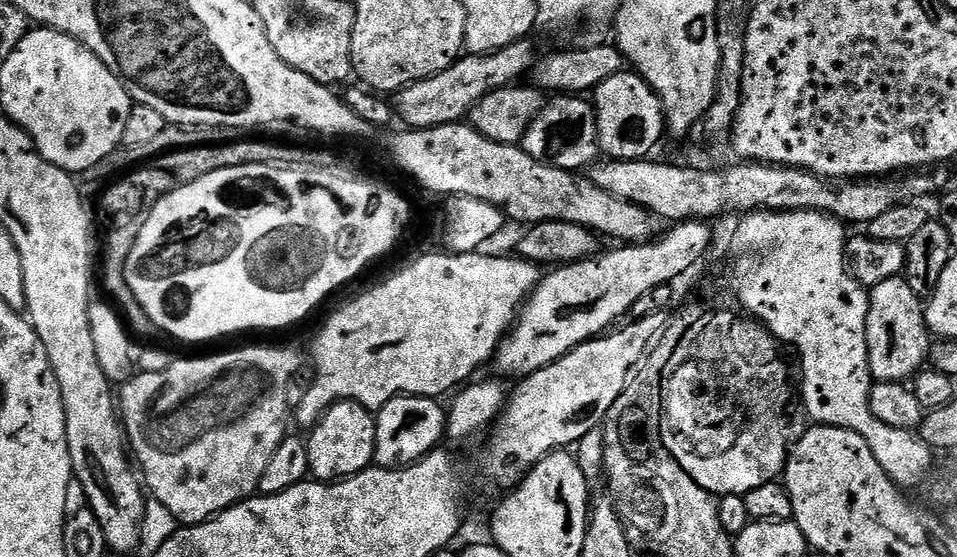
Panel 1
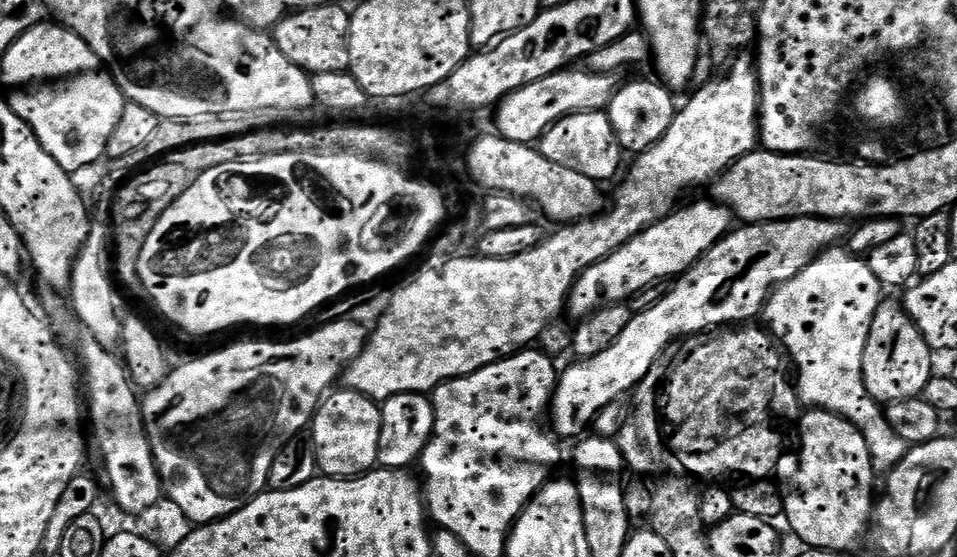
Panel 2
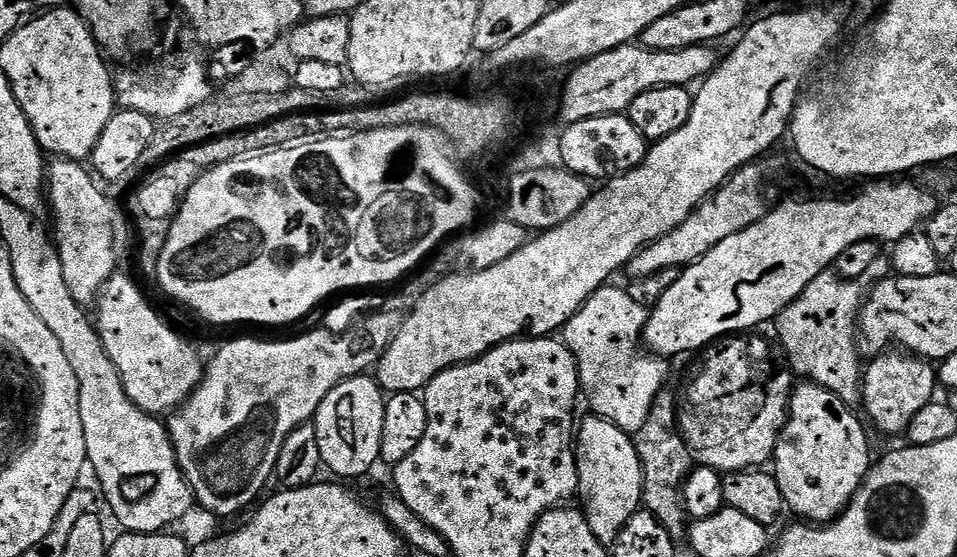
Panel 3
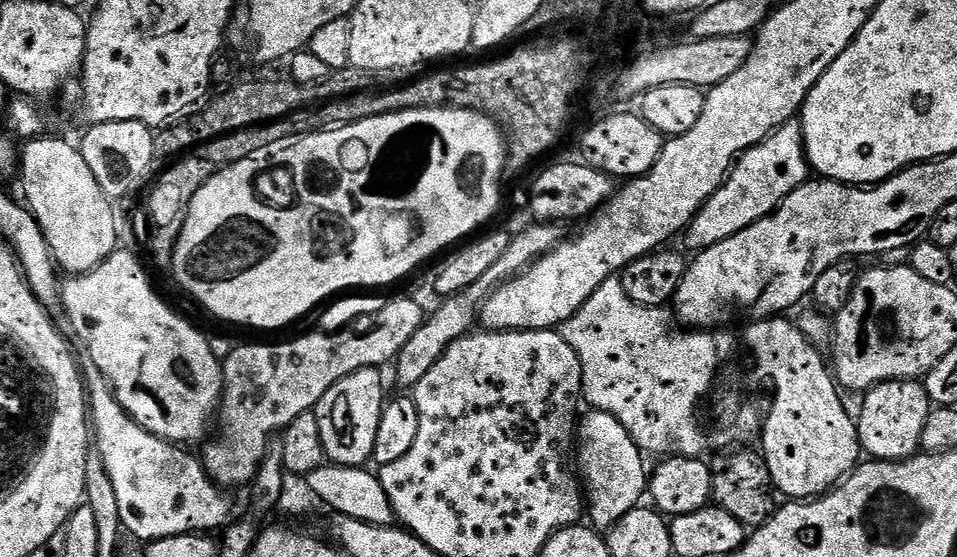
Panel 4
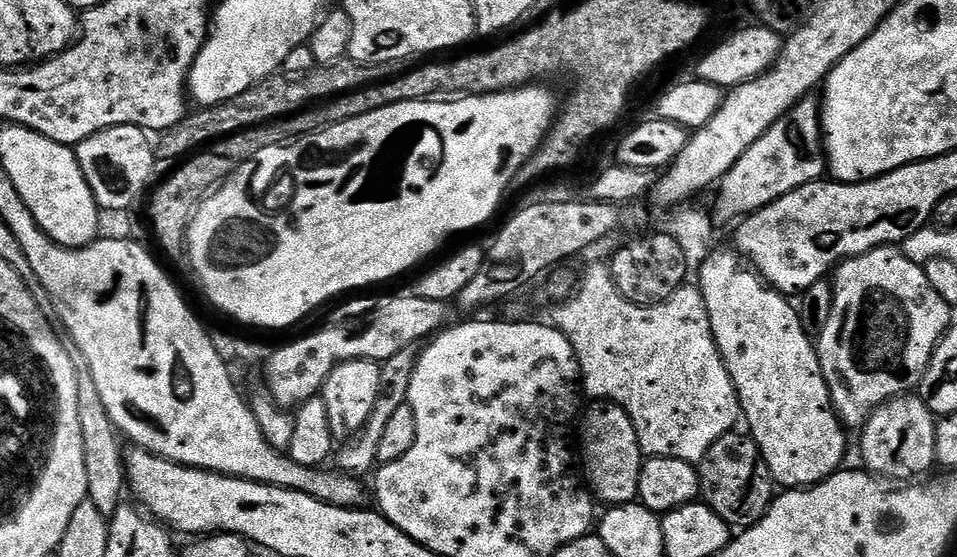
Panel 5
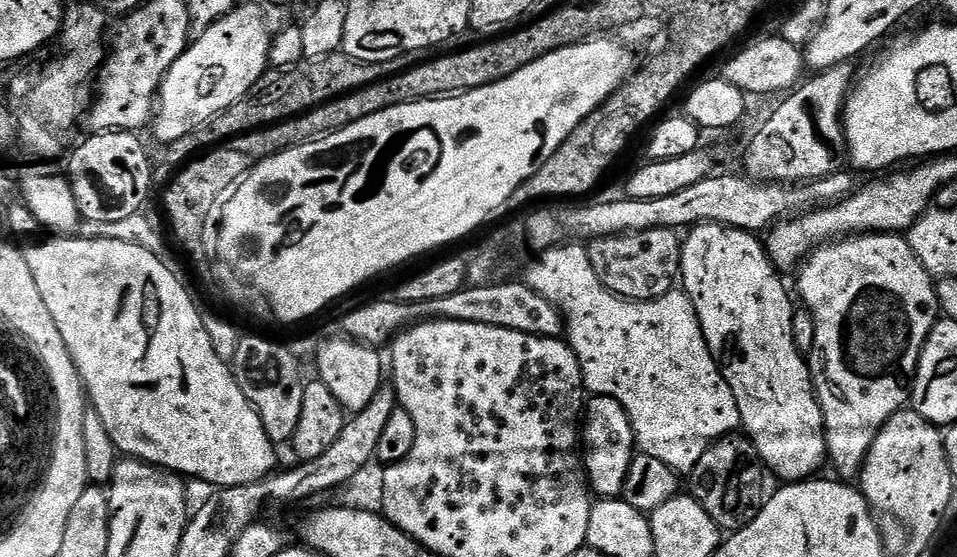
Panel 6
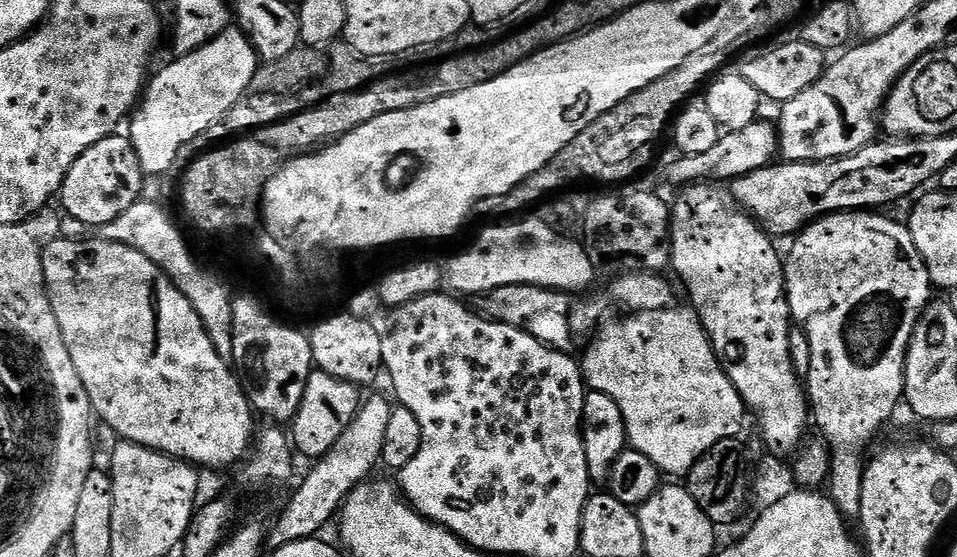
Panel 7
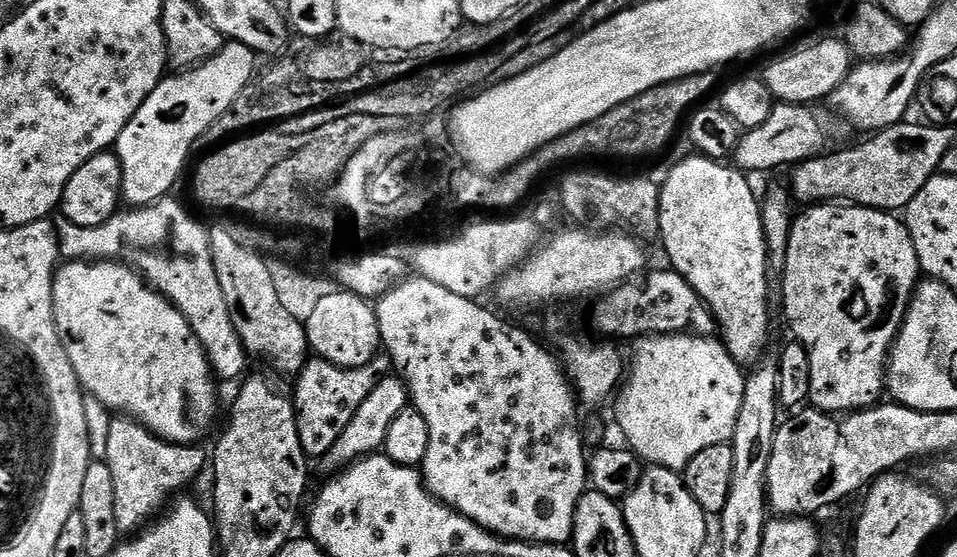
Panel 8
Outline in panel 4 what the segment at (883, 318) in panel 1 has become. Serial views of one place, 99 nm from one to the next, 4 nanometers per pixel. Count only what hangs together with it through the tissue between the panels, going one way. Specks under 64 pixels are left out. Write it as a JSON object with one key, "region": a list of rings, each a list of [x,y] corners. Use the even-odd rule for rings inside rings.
{"region":[[[887,380],[876,384],[863,393],[864,405],[860,408],[860,416],[855,417],[856,433],[860,439],[860,447],[873,460],[911,460],[921,451],[920,439],[926,427],[926,418],[930,411],[930,401],[925,385],[920,380]]]}

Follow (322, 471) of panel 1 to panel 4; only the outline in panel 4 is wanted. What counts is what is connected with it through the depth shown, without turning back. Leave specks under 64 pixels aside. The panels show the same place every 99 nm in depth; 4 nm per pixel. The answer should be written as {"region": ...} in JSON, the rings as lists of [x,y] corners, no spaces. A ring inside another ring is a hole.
{"region":[[[363,368],[330,386],[314,409],[318,418],[318,430],[322,430],[322,446],[325,457],[342,467],[359,468],[372,460],[374,438],[378,438],[378,422],[382,422],[382,410],[386,403],[381,369]]]}

